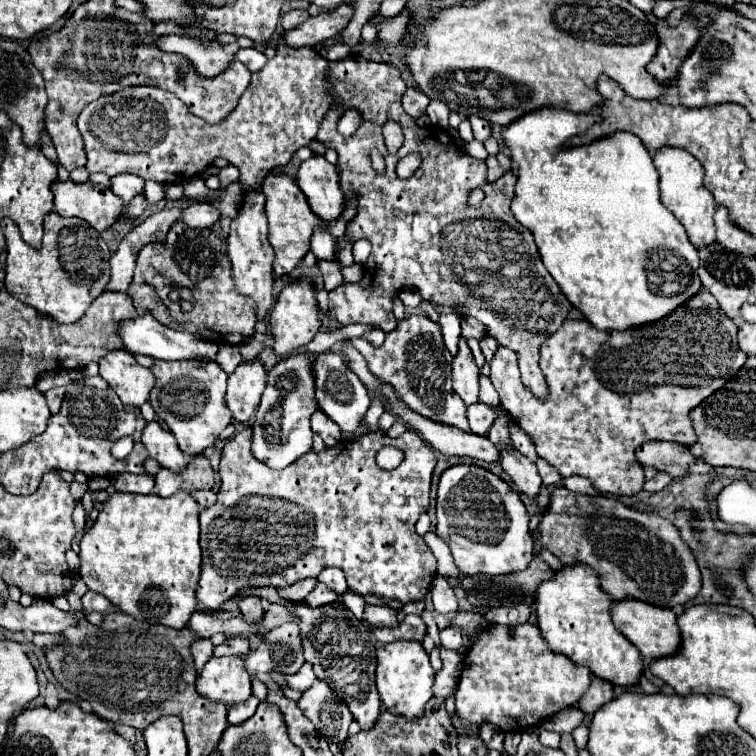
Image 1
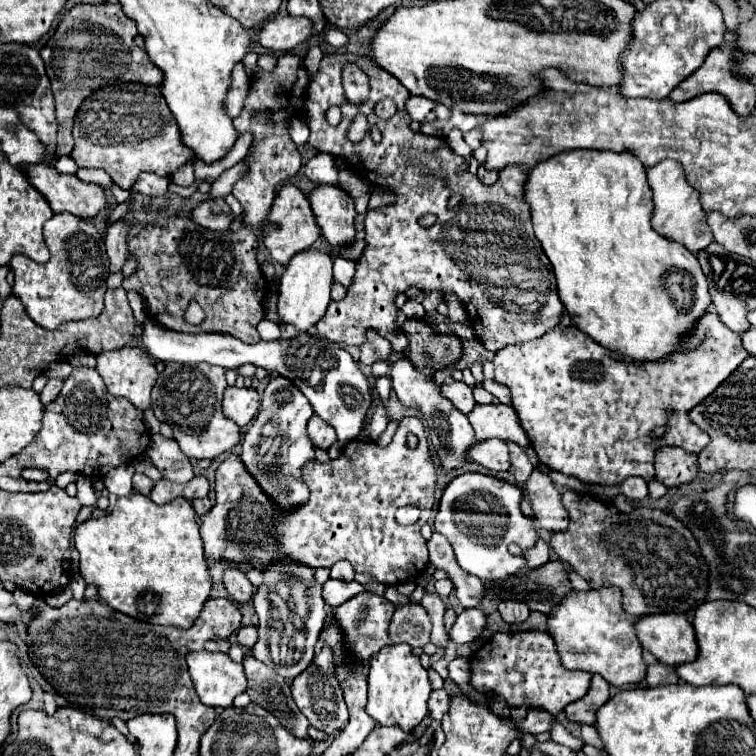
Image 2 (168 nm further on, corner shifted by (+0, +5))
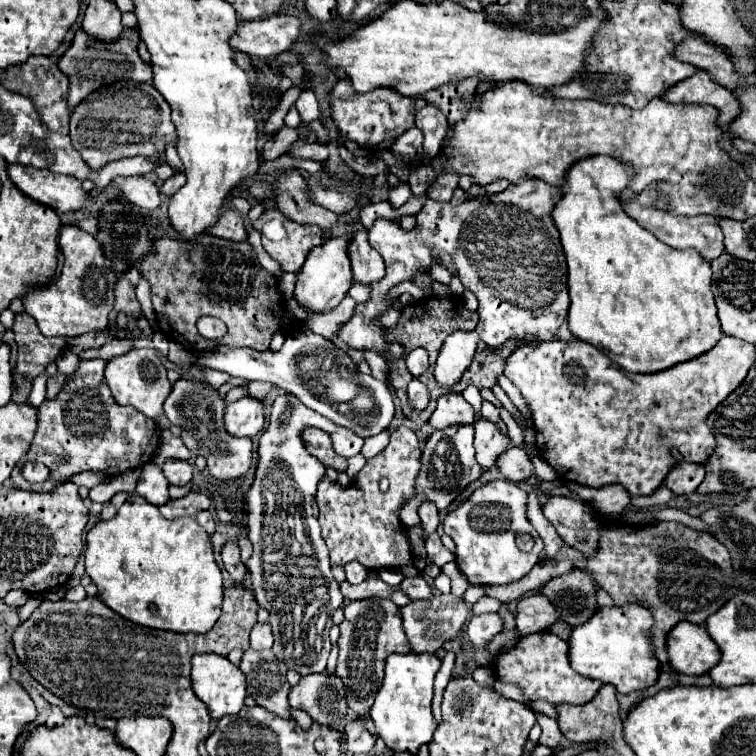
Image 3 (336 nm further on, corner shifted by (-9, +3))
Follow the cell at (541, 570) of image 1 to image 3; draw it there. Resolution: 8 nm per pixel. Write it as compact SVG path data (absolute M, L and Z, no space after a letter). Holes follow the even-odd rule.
M572 569L570 573L548 581L542 587L542 595L556 603L562 621L572 627L586 623L598 609L592 575L580 569Z

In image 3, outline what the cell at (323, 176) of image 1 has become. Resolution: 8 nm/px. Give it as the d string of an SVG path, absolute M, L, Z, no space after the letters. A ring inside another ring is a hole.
M352 223L352 243L350 243L350 261L354 271L354 283L376 283L386 275L384 259L370 247L368 233L360 223Z

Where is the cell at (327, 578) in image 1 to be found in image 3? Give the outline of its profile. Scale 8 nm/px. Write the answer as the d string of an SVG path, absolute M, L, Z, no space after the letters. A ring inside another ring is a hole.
M350 561L348 565L344 565L344 569L346 569L346 581L352 585L358 585L368 577L368 571L364 567L360 567L360 563L356 563L356 561Z

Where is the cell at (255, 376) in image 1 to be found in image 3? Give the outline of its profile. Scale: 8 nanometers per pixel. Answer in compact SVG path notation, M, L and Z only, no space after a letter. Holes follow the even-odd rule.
M242 397L224 411L224 429L232 437L254 437L264 427L264 405L258 399Z

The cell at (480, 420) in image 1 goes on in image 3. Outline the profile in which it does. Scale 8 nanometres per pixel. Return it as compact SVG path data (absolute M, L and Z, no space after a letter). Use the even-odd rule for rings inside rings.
M478 419L474 423L476 435L474 435L474 449L476 449L476 461L478 465L488 471L496 465L496 459L510 447L508 435L500 435L496 427L492 427L488 421Z

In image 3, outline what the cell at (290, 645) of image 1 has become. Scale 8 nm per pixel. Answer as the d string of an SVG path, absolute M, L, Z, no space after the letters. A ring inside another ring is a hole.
M294 395L276 397L270 427L260 437L260 465L246 501L246 527L254 545L254 553L246 561L246 569L254 585L256 601L270 611L270 625L274 633L272 651L276 659L302 677L322 673L326 669L330 653L328 631L332 627L330 615L342 603L338 581L330 573L328 547L318 525L316 485L324 477L324 465L304 449L300 437L304 427L318 427L330 435L333 433L333 442L341 442L341 455L345 458L358 455L364 443L364 439L360 439L354 431L304 407ZM314 601L322 601L322 607L328 611L328 621L322 631L308 633L306 629L310 619L318 615L318 609L314 613L310 611Z

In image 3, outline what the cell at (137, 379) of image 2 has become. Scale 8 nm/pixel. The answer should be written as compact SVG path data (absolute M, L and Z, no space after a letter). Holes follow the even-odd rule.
M132 349L126 355L114 357L108 361L104 371L104 381L112 391L112 397L120 405L132 405L146 417L154 419L154 423L162 429L174 429L174 425L166 419L162 403L166 401L168 393L172 391L172 385L166 377L166 369L154 349Z

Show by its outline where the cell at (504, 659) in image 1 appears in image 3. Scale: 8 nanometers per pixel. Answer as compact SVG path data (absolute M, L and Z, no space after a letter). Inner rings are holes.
M548 631L526 635L518 641L518 645L506 653L496 657L496 677L504 683L512 683L524 689L530 701L546 699L550 703L570 703L570 705L584 705L588 703L598 689L602 687L600 681L586 679L578 675L568 661L568 643L562 641L558 635Z

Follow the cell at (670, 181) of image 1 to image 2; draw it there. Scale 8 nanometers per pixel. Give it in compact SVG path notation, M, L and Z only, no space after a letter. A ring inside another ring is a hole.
M663 159L647 169L647 181L653 189L653 201L655 201L653 227L661 235L683 243L691 253L705 249L713 241L713 233L705 221L705 211L701 209L699 191L687 183L683 165L673 159Z

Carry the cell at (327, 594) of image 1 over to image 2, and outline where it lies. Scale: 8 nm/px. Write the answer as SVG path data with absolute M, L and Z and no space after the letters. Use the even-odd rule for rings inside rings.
M329 579L323 585L323 599L327 605L337 607L343 605L347 599L351 599L355 593L365 591L363 585L359 585L357 581L337 581L337 579Z

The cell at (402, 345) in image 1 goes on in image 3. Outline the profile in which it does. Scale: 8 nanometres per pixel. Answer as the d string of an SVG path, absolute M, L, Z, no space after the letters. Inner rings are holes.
M448 427L448 431L434 431L420 457L420 471L416 475L416 495L412 501L412 507L418 509L420 503L432 501L438 511L446 511L448 505L472 483L476 481L482 471L476 463L474 451L472 451L472 439L474 439L474 427Z

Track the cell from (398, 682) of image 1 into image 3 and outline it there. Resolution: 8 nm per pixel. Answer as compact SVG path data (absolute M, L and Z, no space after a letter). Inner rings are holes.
M412 653L412 655L390 655L386 663L386 677L378 691L376 703L372 705L370 719L374 721L376 735L384 739L386 747L412 755L432 741L436 731L436 719L432 715L432 681L442 661L436 653Z

